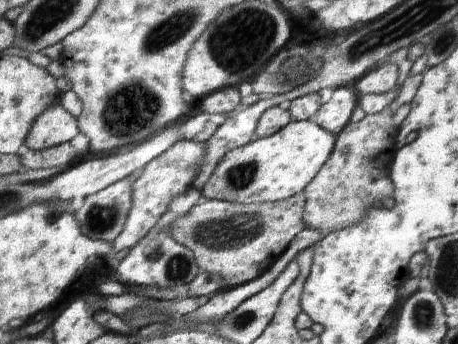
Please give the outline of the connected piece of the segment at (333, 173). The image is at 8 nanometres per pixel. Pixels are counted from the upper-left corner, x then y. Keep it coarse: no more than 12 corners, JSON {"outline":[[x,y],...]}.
{"outline":[[410,109],[348,122],[303,189],[306,227],[356,225],[392,196]]}

